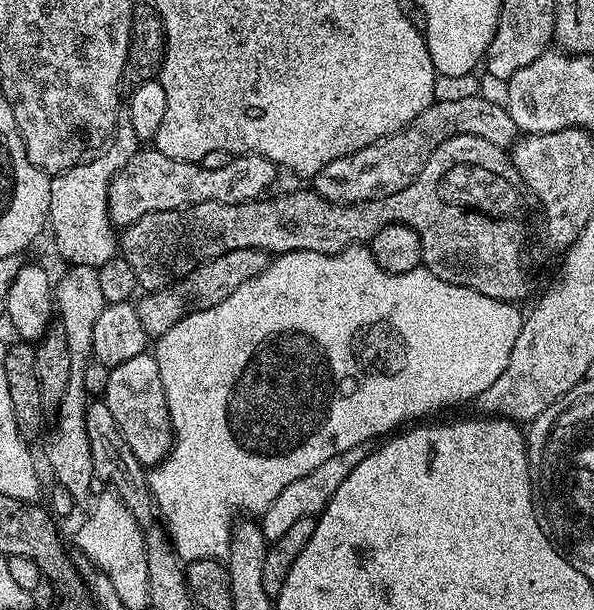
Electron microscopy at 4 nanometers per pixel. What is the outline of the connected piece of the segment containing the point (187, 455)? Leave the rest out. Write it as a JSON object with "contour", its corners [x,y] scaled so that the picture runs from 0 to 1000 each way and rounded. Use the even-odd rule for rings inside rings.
{"contour":[[[613,400],[586,403],[567,416],[490,410],[487,416],[460,421],[446,443],[414,459],[414,466],[394,472],[394,479],[387,479],[374,498],[360,498],[345,508],[325,507],[293,531],[296,541],[310,548],[310,580],[316,580],[316,587],[431,587],[431,607],[276,607],[271,623],[293,723],[281,751],[268,759],[269,790],[263,790],[261,810],[276,816],[273,836],[290,843],[288,852],[296,856],[296,862],[316,862],[316,869],[330,869],[330,908],[357,908],[365,918],[382,916],[397,836],[449,836],[468,807],[481,800],[481,793],[508,787],[508,780],[549,761],[556,748],[598,731],[613,731],[618,718],[638,720],[665,707],[678,685],[700,689],[709,684],[705,679],[712,672],[727,672],[732,666],[761,666],[766,659],[788,659],[793,652],[795,657],[806,654],[808,646],[818,643],[818,636],[825,636],[838,616],[845,616],[859,590],[865,557],[872,557],[872,544],[882,530],[879,515],[869,505],[860,495],[827,489],[783,469],[758,466],[717,439],[675,449],[650,446],[626,418],[625,408]],[[343,869],[370,869],[370,875],[343,875]]]}

